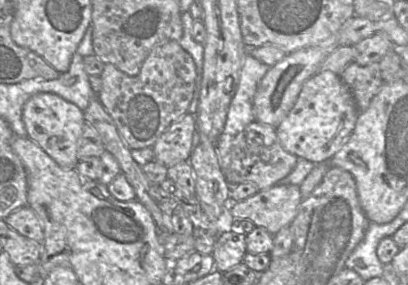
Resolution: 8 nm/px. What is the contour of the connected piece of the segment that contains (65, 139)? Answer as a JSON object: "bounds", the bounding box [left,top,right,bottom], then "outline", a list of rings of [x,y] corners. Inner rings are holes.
{"bounds":[22,92,86,169],"outline":[[[41,92],[31,96],[24,104],[22,120],[27,136],[35,141],[58,165],[64,169],[74,168],[77,147],[86,123],[81,108],[57,94]]]}

